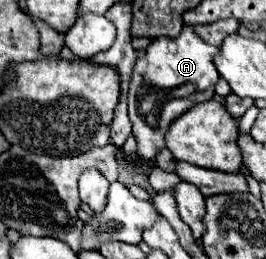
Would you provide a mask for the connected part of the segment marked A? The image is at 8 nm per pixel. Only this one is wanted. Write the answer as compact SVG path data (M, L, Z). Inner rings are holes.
M185 24L177 38L159 36L151 40L151 44L145 48L145 56L135 62L127 104L133 134L137 138L137 154L143 160L155 164L155 152L165 146L163 134L167 132L171 120L195 104L213 98L215 84L219 80L215 64L211 64L211 56L215 56L215 52L219 52L219 48L201 40L193 26Z

